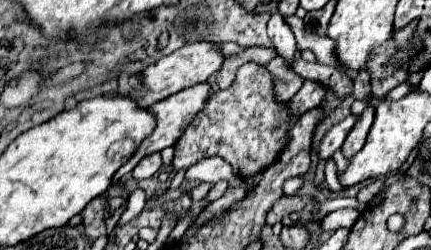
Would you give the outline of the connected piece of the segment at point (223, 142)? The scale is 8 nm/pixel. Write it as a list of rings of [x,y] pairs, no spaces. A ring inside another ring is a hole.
[[[253,62],[239,68],[235,82],[227,90],[215,92],[207,106],[195,116],[189,128],[175,144],[173,170],[189,168],[203,158],[225,158],[239,178],[249,178],[261,170],[267,170],[287,148],[289,132],[299,120],[289,112],[289,102],[275,98],[275,76],[265,66]]]

